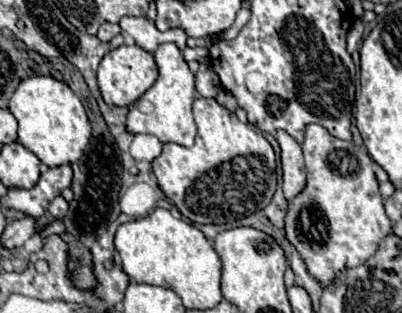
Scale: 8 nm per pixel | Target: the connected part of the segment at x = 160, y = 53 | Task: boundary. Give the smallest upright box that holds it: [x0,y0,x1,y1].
[126,44,196,146]

